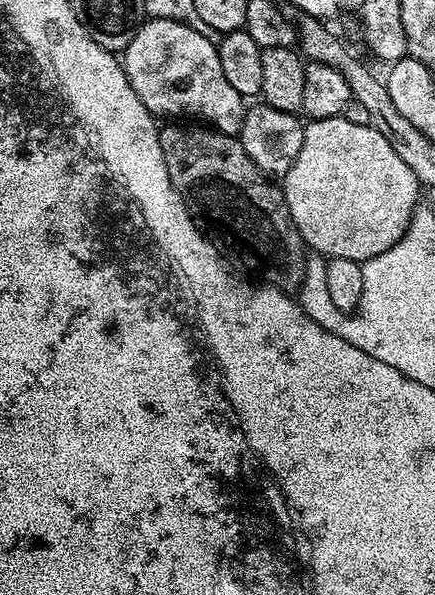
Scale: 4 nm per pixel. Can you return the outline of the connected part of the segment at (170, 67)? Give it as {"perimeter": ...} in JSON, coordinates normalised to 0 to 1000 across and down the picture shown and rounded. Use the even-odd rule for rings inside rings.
{"perimeter":[[[345,29],[329,34],[303,72],[294,72],[294,79],[278,91],[276,101],[280,114],[290,118],[294,139],[303,139],[303,153],[313,153],[322,173],[331,173],[331,180],[354,192],[356,198],[444,200],[448,205],[471,207],[480,215],[499,217],[506,224],[554,225],[570,182],[568,171],[515,128],[515,118],[506,114],[499,76],[483,72],[457,52],[446,52],[423,37]]]}

